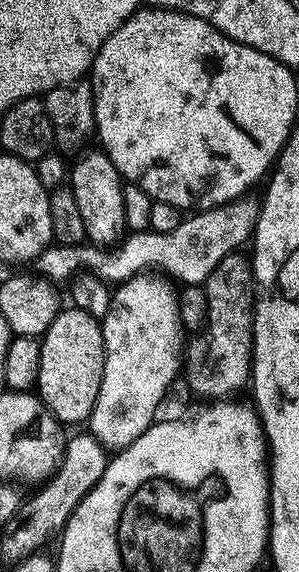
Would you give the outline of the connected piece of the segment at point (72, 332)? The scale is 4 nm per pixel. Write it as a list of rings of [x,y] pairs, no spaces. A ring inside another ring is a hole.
[[[65,307],[56,313],[54,322],[50,322],[50,326],[44,331],[40,349],[42,358],[36,379],[40,401],[61,425],[80,424],[83,420],[85,423],[94,410],[98,386],[102,386],[104,329],[101,321],[78,307]]]

